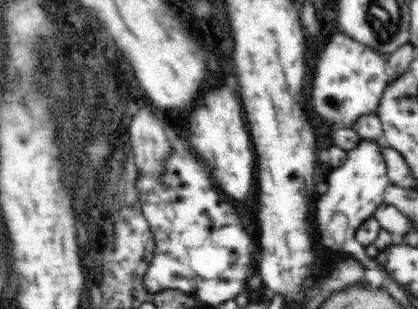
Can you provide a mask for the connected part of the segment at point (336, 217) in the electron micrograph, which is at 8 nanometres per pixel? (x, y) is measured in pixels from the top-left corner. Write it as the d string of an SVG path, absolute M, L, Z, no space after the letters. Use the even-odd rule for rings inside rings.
M359 140L353 150L347 151L347 160L334 167L326 178L328 190L320 195L313 207L314 232L319 245L326 252L343 252L356 258L367 258L366 248L355 237L357 230L374 217L375 210L384 203L385 189L391 184L384 159L383 142Z

